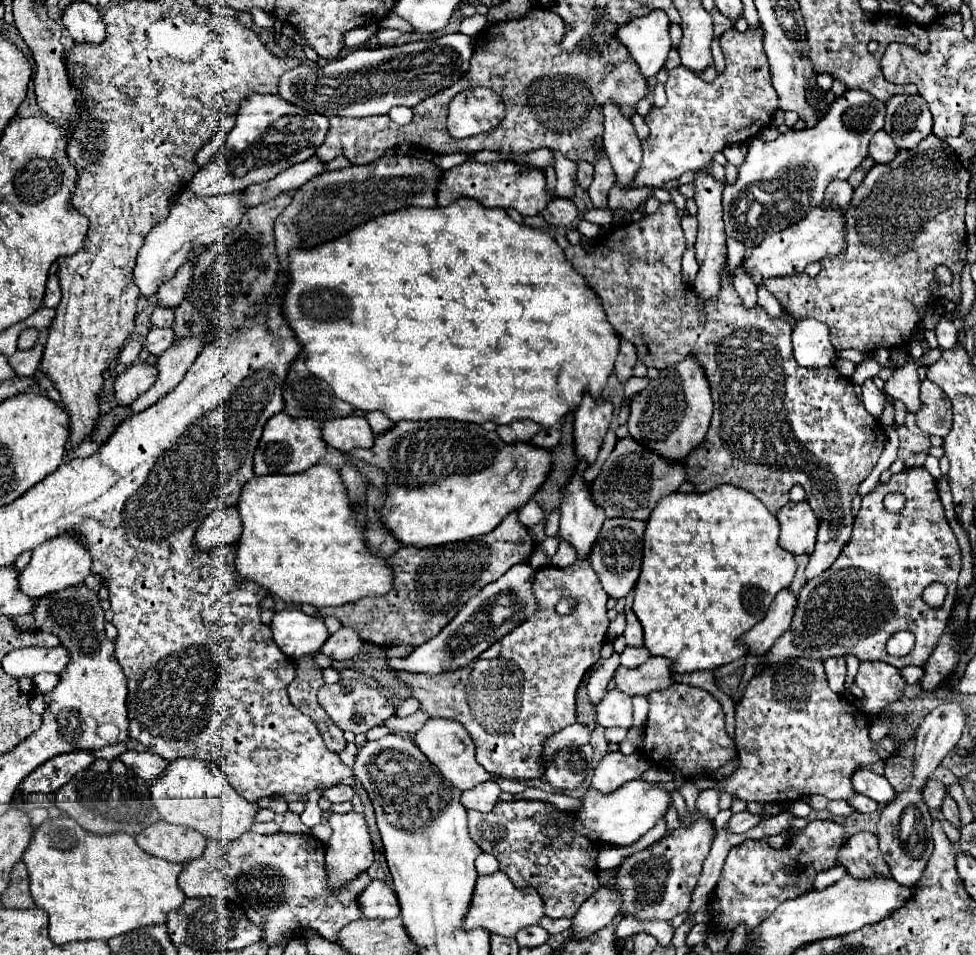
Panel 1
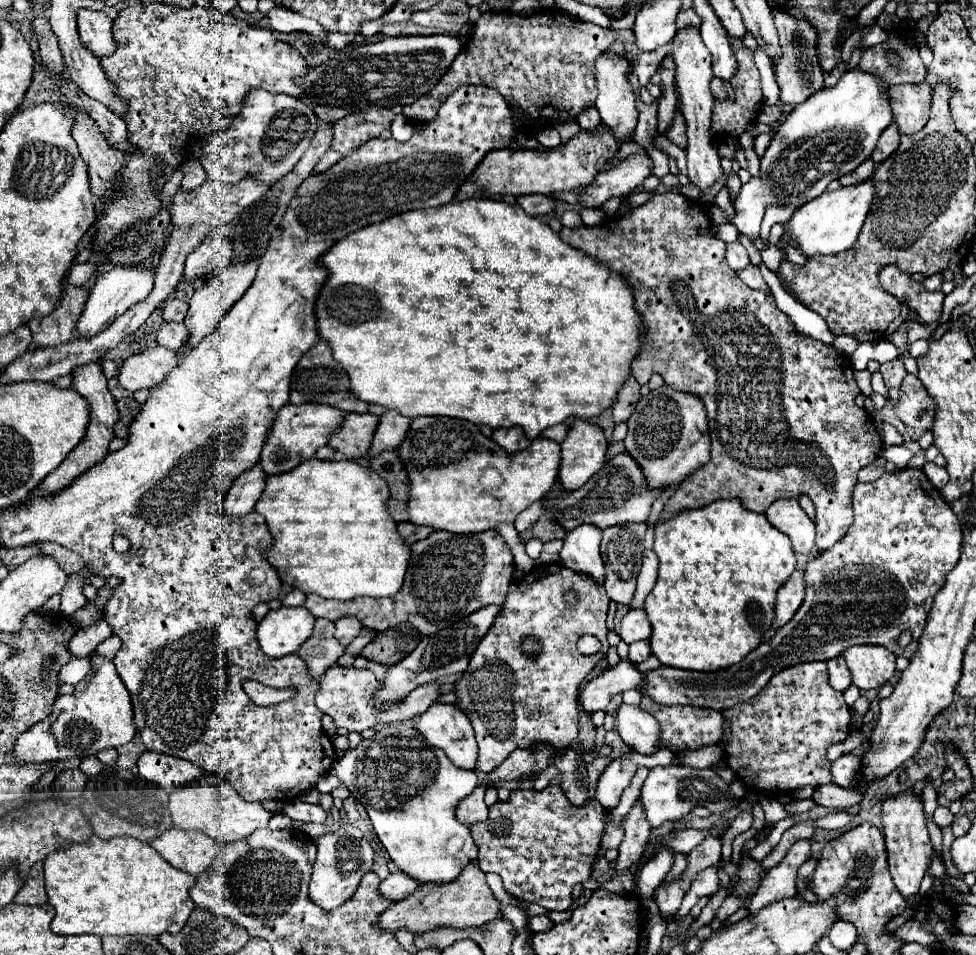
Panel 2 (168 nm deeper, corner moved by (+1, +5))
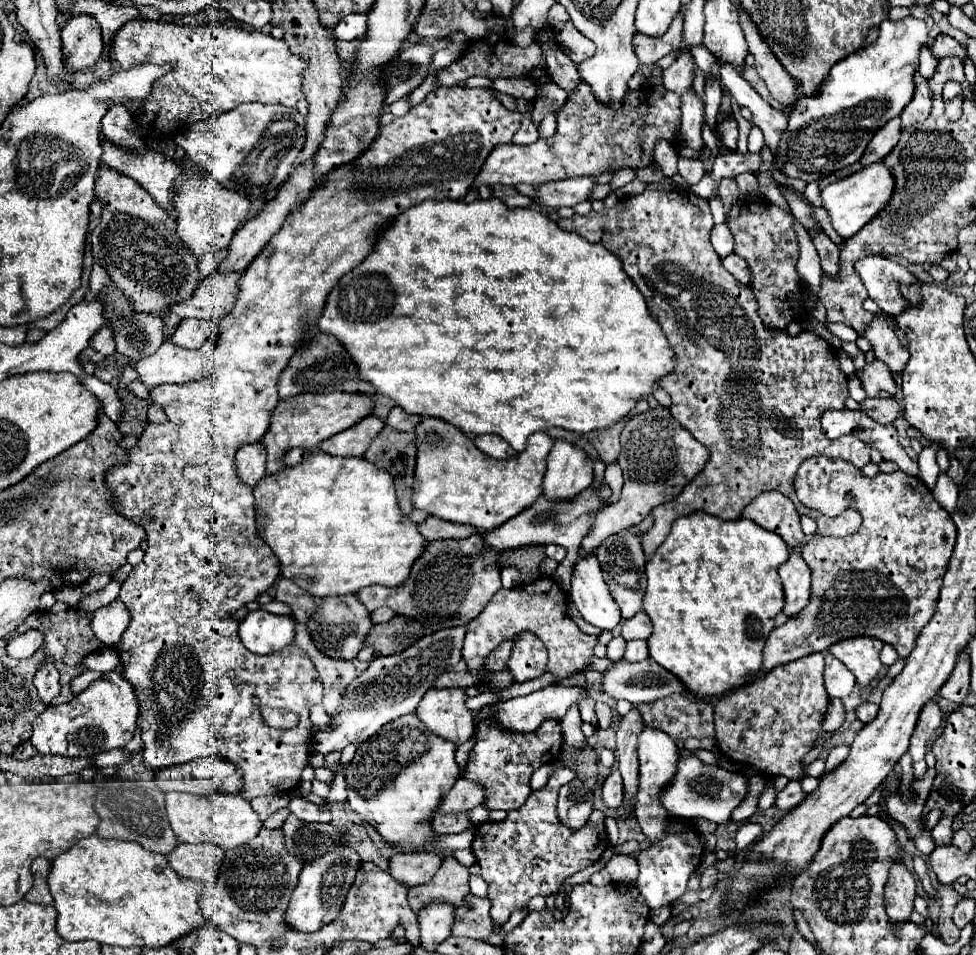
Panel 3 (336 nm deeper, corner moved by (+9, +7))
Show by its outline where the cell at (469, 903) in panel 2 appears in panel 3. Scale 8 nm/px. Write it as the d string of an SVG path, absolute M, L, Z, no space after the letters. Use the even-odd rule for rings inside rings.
M448 855L442 859L438 873L428 883L408 889L408 905L414 913L428 907L430 903L448 903L460 907L470 895L468 879L468 869L462 867L452 855Z

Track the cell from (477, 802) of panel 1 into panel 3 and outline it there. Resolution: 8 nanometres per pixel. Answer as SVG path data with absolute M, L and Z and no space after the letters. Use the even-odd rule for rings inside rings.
M462 811L462 813L456 813L456 815L450 815L450 813L438 813L434 817L434 823L432 823L434 831L438 833L462 833L464 829L472 829L476 827L470 817L468 817L468 811Z

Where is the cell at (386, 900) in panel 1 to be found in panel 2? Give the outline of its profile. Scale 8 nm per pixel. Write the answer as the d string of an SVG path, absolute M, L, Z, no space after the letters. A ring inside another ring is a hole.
M394 871L388 879L384 879L380 883L380 891L384 897L388 897L390 901L402 901L406 899L420 883L416 879L412 879L410 875L404 875L402 871Z

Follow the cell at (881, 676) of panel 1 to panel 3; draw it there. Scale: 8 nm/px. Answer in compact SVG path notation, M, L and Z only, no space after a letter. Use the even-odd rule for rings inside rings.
M852 637L832 645L828 651L840 659L856 677L856 685L866 689L874 677L882 671L880 651L884 643L872 637Z

